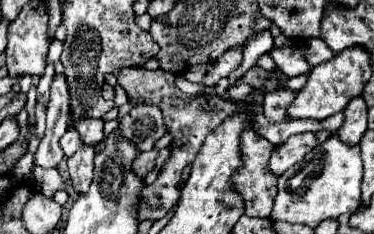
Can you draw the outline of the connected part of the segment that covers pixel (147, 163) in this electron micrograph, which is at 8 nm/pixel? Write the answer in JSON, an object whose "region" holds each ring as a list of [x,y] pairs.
{"region":[[[150,150],[150,152],[140,152],[140,156],[134,160],[134,168],[136,168],[136,174],[138,176],[146,176],[150,170],[154,170],[156,166],[156,156],[158,156],[158,150]]]}

